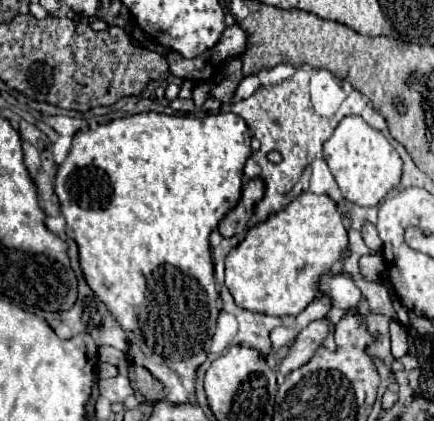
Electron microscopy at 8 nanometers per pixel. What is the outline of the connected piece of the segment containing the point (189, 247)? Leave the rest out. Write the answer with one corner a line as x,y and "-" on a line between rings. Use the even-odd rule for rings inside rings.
141,113
141,115
129,115
129,117
123,117
123,119
113,119
113,121
109,121
109,123
105,123
105,125
99,125
97,129
89,129
89,131
79,131
75,137
73,137
73,145
71,145
71,149
69,149
69,153
67,153
67,157
65,157
65,161
59,165
59,169
57,169
57,181
55,181
55,193
57,193
57,197
59,197
59,201
61,201
61,213
63,213
63,217
65,217
65,221
67,221
67,227
65,227
65,233
67,235
71,235
73,237
73,241
77,243
77,247
79,247
79,265
81,265
81,271
83,271
83,275
85,275
85,281
87,281
87,285
91,287
91,291
107,305
107,309
109,309
109,313
115,317
115,321
123,327
123,331
127,333
127,339
129,339
129,351
127,351
127,359
131,361
131,363
135,363
135,365
143,365
143,367
147,367
151,373
161,373
161,375
155,375
155,379
159,379
161,383
163,383
163,387
165,387
165,391
167,391
167,399
169,401
173,401
173,403
187,403
193,395
195,395
195,371
197,371
197,367
207,359
207,349
209,349
209,339
211,339
211,335
213,335
213,329
215,329
215,321
217,321
217,315
219,315
219,311
217,311
217,291
215,291
215,281
213,281
213,261
211,261
211,251
209,251
209,233
215,229
215,225
219,225
219,221
227,215
227,211
231,211
235,205
237,205
237,201
239,201
239,197
241,197
241,177
243,177
243,167
245,167
245,161
247,161
247,157
251,155
251,133
249,133
249,127
247,127
247,123
239,117
239,115
235,115
235,113
217,113
217,115
207,115
205,119
199,119
199,117
191,117
191,115
163,115
163,113
-
147,257
147,265
145,265
145,277
147,277
147,281
149,281
149,285
159,285
157,287
157,301
153,301
153,311
161,311
159,313
159,317
161,319
153,319
153,321
145,321
143,323
143,315
139,315
139,321
137,321
137,313
139,313
139,307
143,305
143,301
145,301
145,277
143,277
143,273
141,273
141,267
139,267
139,263
143,263
141,259
145,259

